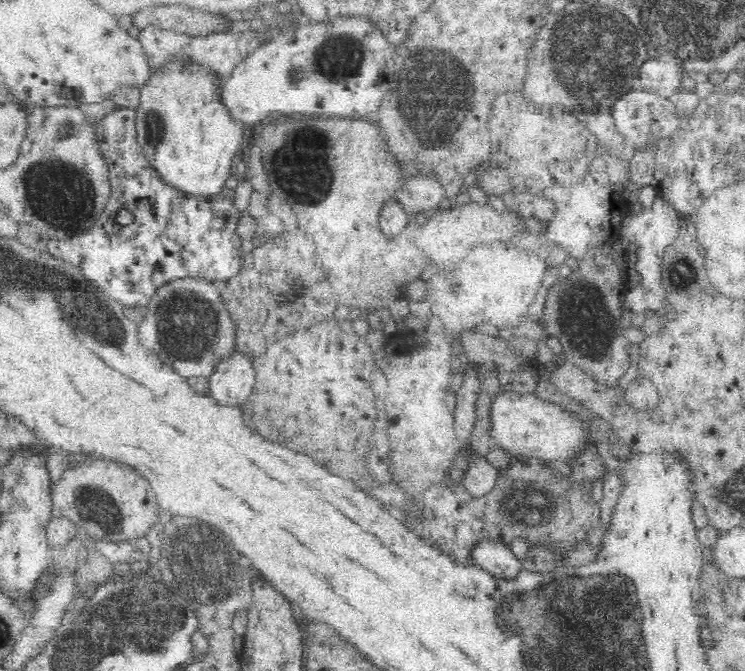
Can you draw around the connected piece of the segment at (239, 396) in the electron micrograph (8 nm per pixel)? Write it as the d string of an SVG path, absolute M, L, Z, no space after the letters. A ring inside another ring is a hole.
M234 351L228 356L214 366L214 372L201 384L202 390L210 390L210 396L220 404L245 407L255 385L255 371L248 355Z

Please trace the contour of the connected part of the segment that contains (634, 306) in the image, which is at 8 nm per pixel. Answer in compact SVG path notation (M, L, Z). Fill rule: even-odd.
M656 198L656 202L646 202L645 206L639 212L636 212L636 216L630 220L632 228L628 228L626 220L622 222L624 240L630 240L632 245L636 247L636 260L634 260L635 281L632 286L627 286L630 290L626 290L624 303L627 305L627 309L636 315L638 320L643 317L644 313L648 314L648 311L654 312L662 308L668 293L671 291L664 290L660 262L662 262L662 256L664 256L666 244L673 243L674 236L677 238L680 234L678 232L680 228L687 228L684 224L680 226L676 214L678 212L670 203L664 202L662 198Z

